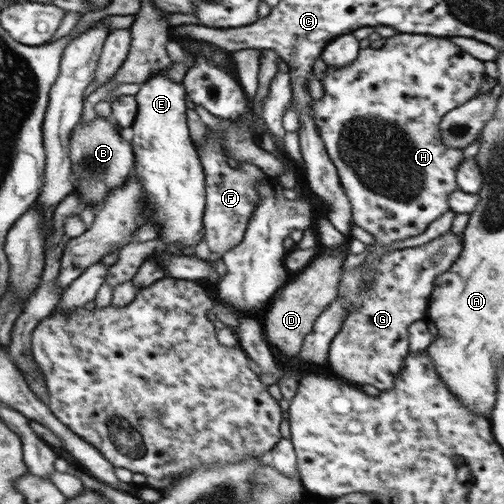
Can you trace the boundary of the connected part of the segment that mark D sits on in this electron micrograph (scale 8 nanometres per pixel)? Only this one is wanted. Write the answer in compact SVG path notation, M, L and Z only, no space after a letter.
M348 243L343 248L321 248L313 260L299 271L298 276L274 295L262 322L266 341L274 345L280 354L288 358L296 357L306 336L312 332L315 320L337 299L338 285L343 273L342 266L349 253Z

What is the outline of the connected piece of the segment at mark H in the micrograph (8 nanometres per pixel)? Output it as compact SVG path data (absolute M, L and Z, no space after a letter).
M396 34L396 36L392 36L392 38L387 38L386 43L378 49L373 49L372 47L360 49L356 60L348 66L342 66L340 68L337 66L328 66L324 80L321 81L325 93L322 99L313 99L311 102L311 113L317 126L318 136L320 136L320 140L323 141L331 161L335 164L342 188L349 198L353 224L364 228L364 230L370 232L376 239L374 243L368 245L372 247L372 252L363 262L365 264L365 287L369 287L373 283L373 278L375 277L373 274L375 273L377 260L382 255L387 255L390 251L394 251L388 247L392 242L406 240L406 238L412 238L412 236L422 234L431 222L440 218L447 210L451 210L448 195L452 191L459 189L455 172L463 161L463 149L450 149L445 144L442 144L439 124L443 120L443 116L448 114L448 111L466 104L478 95L479 88L485 78L485 62L483 60L474 58L469 52L466 52L446 37L421 34Z

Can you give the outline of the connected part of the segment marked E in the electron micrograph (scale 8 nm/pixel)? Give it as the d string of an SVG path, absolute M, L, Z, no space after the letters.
M166 70L157 72L145 83L142 83L137 94L137 115L131 124L133 131L133 155L135 156L135 178L143 188L140 197L140 215L159 228L159 235L164 244L171 248L181 248L181 254L195 254L198 244L203 240L203 214L205 211L205 174L195 142L190 137L186 118L187 92L182 83L174 82L166 75Z

